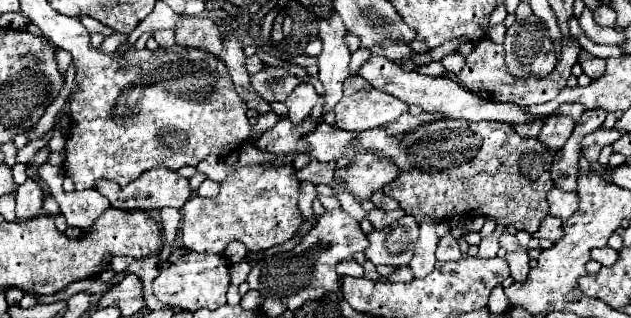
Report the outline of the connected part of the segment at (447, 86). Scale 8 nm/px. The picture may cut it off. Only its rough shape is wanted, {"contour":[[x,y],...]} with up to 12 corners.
{"contour":[[372,55],[356,71],[374,89],[448,119],[524,123],[522,107],[480,99],[448,77]]}

